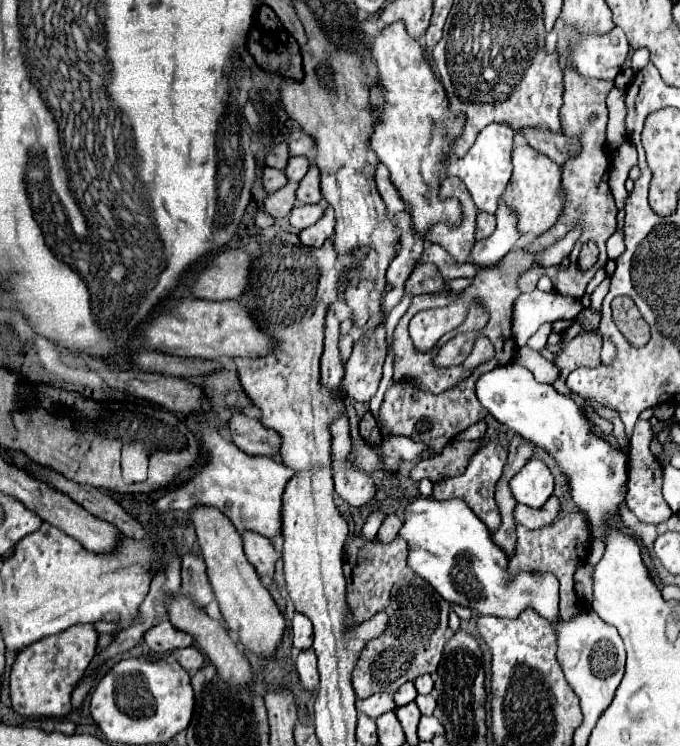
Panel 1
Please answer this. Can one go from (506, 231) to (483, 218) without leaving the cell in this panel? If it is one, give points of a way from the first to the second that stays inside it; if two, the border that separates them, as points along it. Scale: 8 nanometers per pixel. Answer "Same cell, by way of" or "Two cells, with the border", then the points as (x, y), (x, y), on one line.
Two cells, with the border (477, 240), (481, 241), (483, 240), (483, 238), (488, 238), (496, 230), (497, 219), (494, 214)

